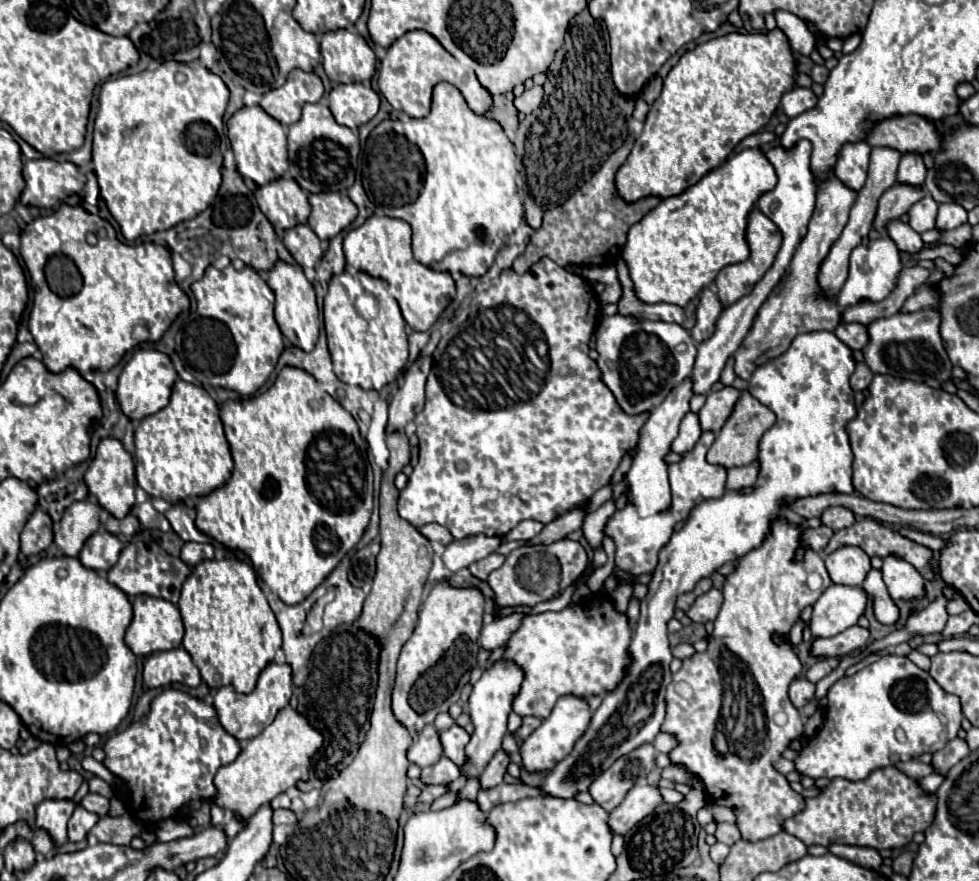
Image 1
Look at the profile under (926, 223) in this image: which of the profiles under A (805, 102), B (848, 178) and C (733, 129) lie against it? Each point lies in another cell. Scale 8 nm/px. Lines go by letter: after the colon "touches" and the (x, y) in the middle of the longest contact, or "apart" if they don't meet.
A: apart
B: apart
C: apart

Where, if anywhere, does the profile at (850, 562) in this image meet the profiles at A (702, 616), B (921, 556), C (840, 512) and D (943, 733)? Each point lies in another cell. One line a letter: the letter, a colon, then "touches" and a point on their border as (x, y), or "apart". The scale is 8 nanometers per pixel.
A: apart
B: touches (850, 545)
C: apart
D: apart

